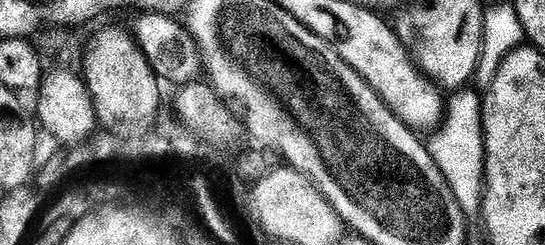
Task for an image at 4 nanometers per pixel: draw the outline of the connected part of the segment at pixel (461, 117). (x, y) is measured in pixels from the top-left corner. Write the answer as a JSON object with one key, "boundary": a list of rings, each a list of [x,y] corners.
{"boundary":[[[464,87],[453,92],[446,101],[446,116],[442,122],[444,134],[428,143],[435,163],[445,175],[455,200],[465,206],[479,206],[482,201],[484,180],[484,110],[481,94],[471,93]]]}

